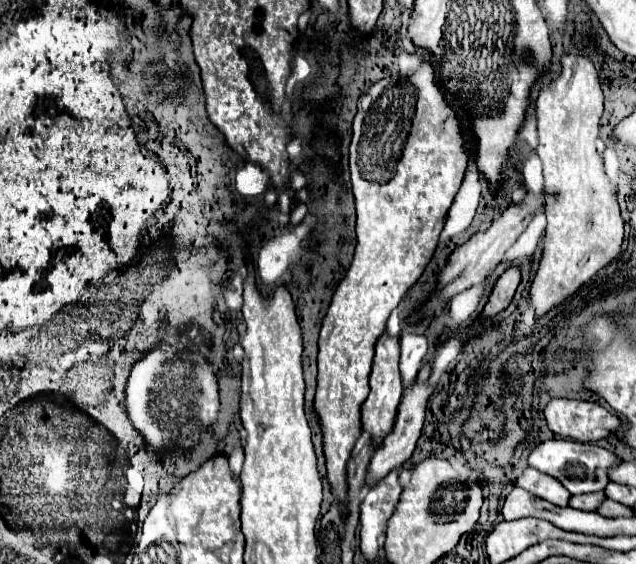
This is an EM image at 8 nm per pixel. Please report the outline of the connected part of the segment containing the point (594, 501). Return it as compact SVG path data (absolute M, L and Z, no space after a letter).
M586 493L586 495L572 495L568 505L580 511L596 511L596 507L604 501L604 493Z

